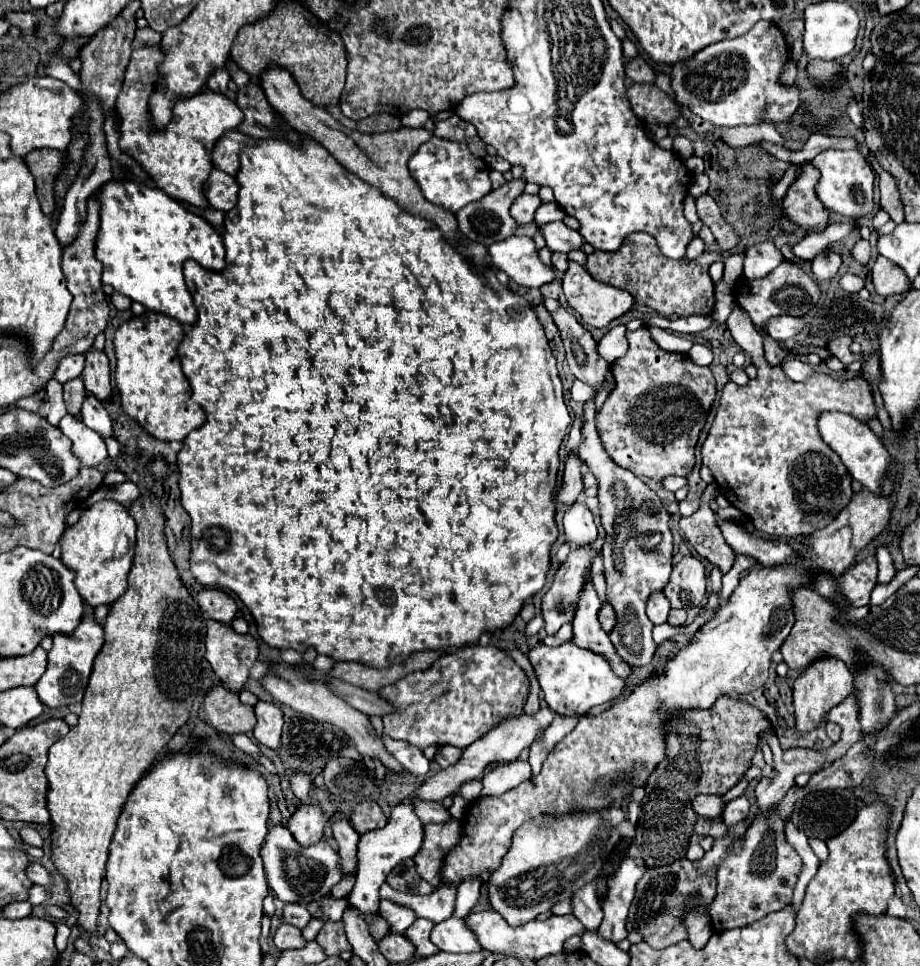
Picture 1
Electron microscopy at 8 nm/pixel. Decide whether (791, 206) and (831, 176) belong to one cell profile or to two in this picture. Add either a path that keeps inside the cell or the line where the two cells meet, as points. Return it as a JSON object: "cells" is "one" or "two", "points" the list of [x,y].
{"cells":"two","points":[[812,161],[821,173],[820,180],[815,188],[816,195],[833,216]]}

